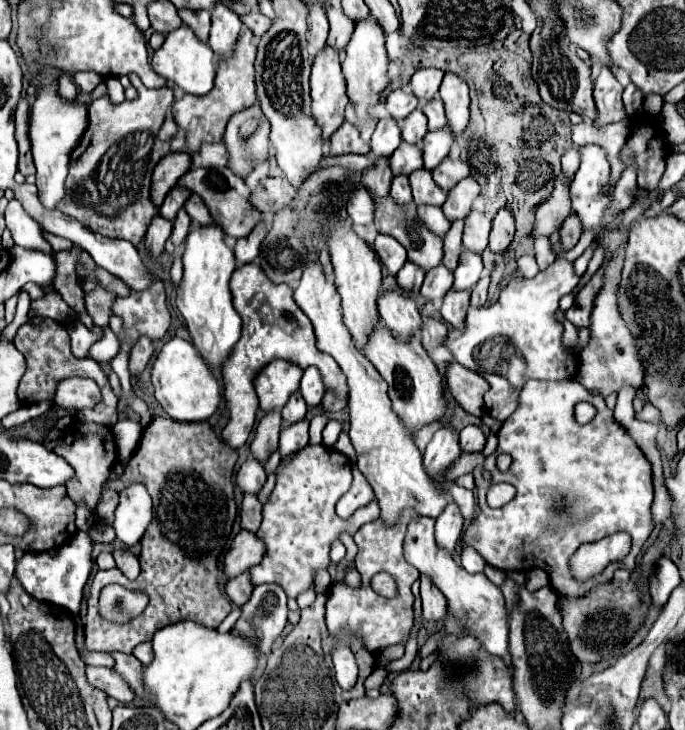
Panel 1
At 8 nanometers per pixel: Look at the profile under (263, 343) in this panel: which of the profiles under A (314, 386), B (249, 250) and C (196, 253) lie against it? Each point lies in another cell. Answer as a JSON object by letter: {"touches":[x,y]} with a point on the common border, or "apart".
{"A":{"touches":[320,374]},"B":{"touches":[246,263]},"C":{"touches":[238,315]}}

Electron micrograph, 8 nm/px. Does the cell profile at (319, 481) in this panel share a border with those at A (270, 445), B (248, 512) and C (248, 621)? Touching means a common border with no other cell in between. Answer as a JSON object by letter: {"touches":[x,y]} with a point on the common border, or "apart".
{"A":"apart","B":{"touches":[261,518]},"C":{"touches":[276,583]}}

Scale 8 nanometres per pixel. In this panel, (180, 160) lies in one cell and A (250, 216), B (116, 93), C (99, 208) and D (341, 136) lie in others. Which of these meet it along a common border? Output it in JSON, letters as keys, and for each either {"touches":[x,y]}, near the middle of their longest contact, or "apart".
{"A":{"touches":[183,175]},"B":"apart","C":{"touches":[151,179]},"D":"apart"}

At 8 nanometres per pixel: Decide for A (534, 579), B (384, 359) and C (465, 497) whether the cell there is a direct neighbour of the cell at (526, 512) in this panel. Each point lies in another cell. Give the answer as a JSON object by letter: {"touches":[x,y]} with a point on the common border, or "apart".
{"A":{"touches":[544,571]},"B":"apart","C":{"touches":[476,509]}}

